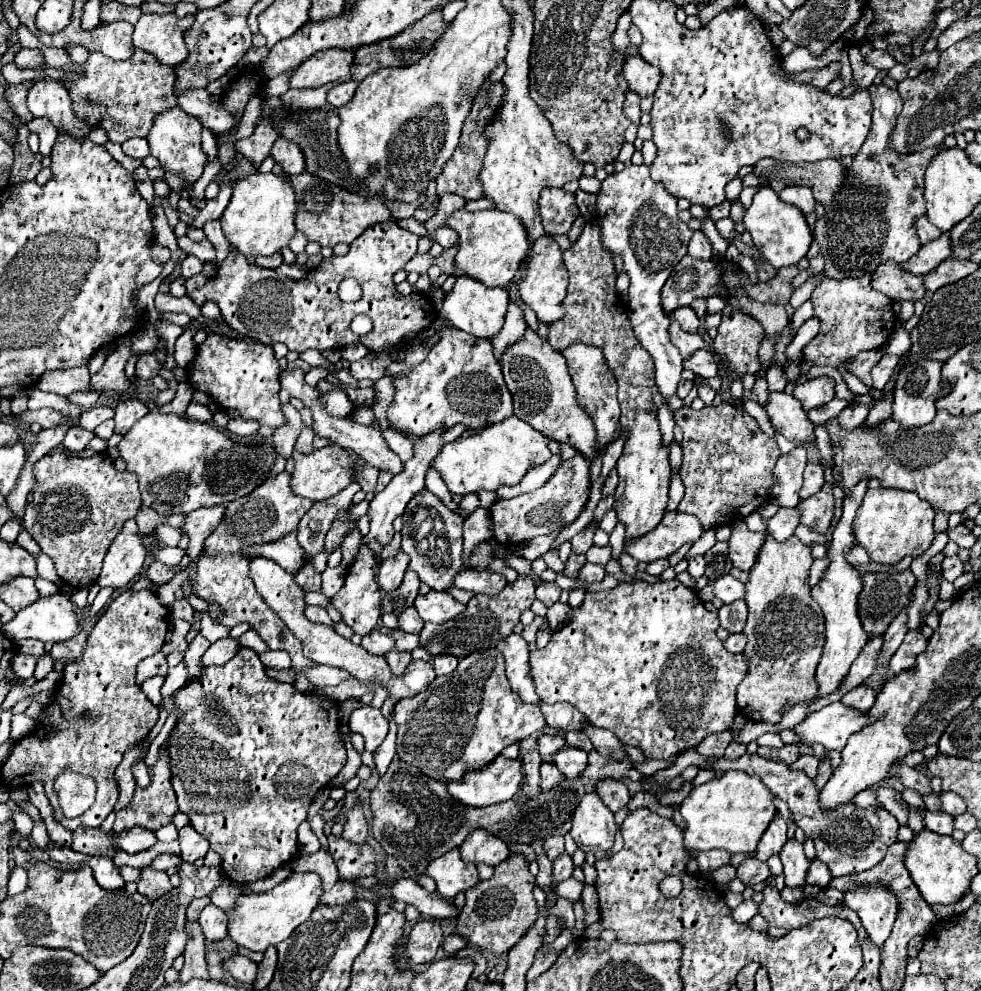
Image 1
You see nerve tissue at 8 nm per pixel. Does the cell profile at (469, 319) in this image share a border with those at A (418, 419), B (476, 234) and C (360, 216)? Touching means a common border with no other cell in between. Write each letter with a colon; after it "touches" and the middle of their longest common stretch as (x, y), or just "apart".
A: touches (468, 333)
B: touches (480, 281)
C: apart

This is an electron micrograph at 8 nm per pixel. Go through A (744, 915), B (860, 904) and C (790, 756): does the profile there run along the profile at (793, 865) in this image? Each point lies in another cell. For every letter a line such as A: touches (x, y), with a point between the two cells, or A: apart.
A: apart
B: apart
C: apart

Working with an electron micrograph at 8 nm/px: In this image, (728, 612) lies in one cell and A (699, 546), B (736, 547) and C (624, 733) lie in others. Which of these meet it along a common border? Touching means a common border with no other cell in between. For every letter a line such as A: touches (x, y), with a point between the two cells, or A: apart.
A: apart
B: apart
C: touches (718, 619)

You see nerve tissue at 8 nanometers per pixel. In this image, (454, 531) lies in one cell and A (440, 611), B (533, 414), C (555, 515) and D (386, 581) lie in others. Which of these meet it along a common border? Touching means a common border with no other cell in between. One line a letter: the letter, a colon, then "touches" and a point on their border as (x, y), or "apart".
A: touches (438, 590)
B: apart
C: apart
D: touches (407, 555)

